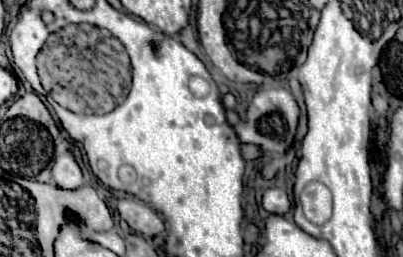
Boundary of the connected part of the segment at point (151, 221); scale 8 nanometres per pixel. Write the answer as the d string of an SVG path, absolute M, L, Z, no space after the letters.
M133 198L117 200L117 212L129 224L131 230L147 238L153 238L165 230L165 224L159 218L159 214L139 200L133 200Z

